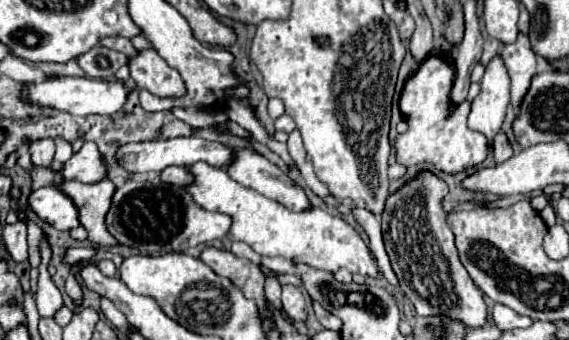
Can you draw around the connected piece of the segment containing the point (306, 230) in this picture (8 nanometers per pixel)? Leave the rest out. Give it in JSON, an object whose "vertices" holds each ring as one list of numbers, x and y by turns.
{"vertices":[[198,162,198,166,192,166,190,172,196,176,196,180,186,190,194,194,194,200,202,208,216,210,232,218,230,236,234,242,236,240,246,242,258,254,270,254,270,256,282,256,294,262,306,262,308,266,328,270,328,272,346,268,352,274,360,272,362,276,380,278,380,268,376,264,376,258,370,254,370,248,360,238,360,234,342,218,332,216,320,208,312,208,308,212,288,210,280,202,270,200,258,194,256,190,234,182,226,170,206,166,204,162]]}

